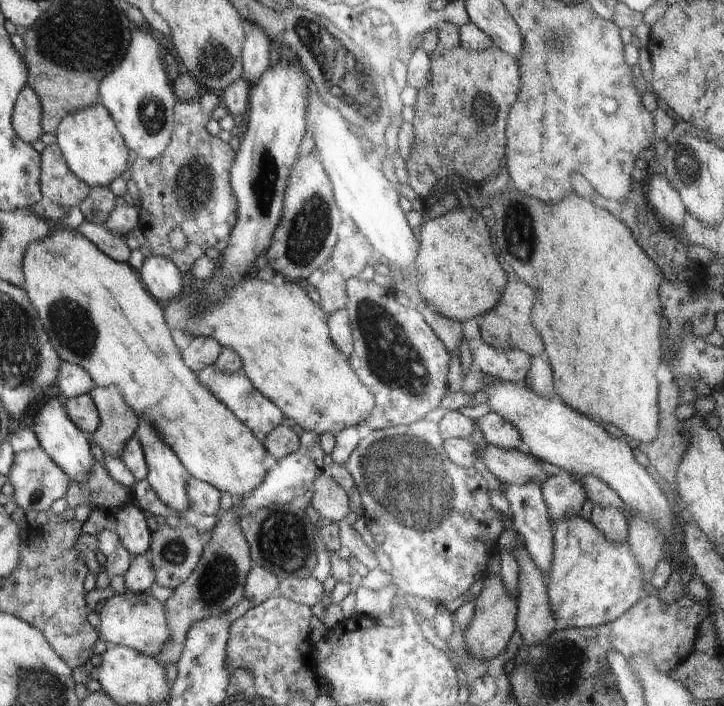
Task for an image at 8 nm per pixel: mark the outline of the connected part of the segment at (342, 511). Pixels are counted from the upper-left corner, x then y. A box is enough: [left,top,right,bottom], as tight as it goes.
[310,472,351,523]

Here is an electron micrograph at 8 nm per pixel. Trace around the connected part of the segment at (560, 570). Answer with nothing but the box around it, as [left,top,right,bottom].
[546,514,652,628]

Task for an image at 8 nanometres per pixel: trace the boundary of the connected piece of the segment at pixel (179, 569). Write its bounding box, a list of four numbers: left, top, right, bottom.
[148,524,204,590]

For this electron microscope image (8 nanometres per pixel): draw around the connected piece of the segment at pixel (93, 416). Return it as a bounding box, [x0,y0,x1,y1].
[64,393,100,435]

